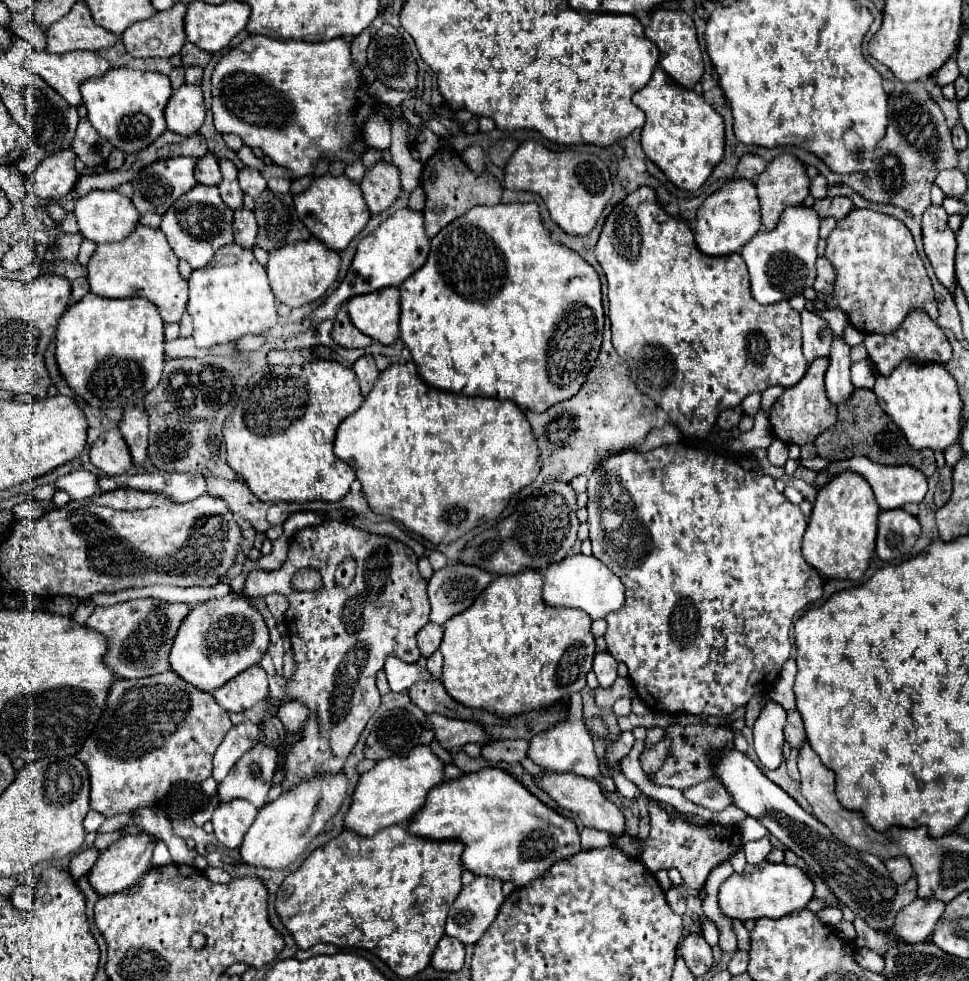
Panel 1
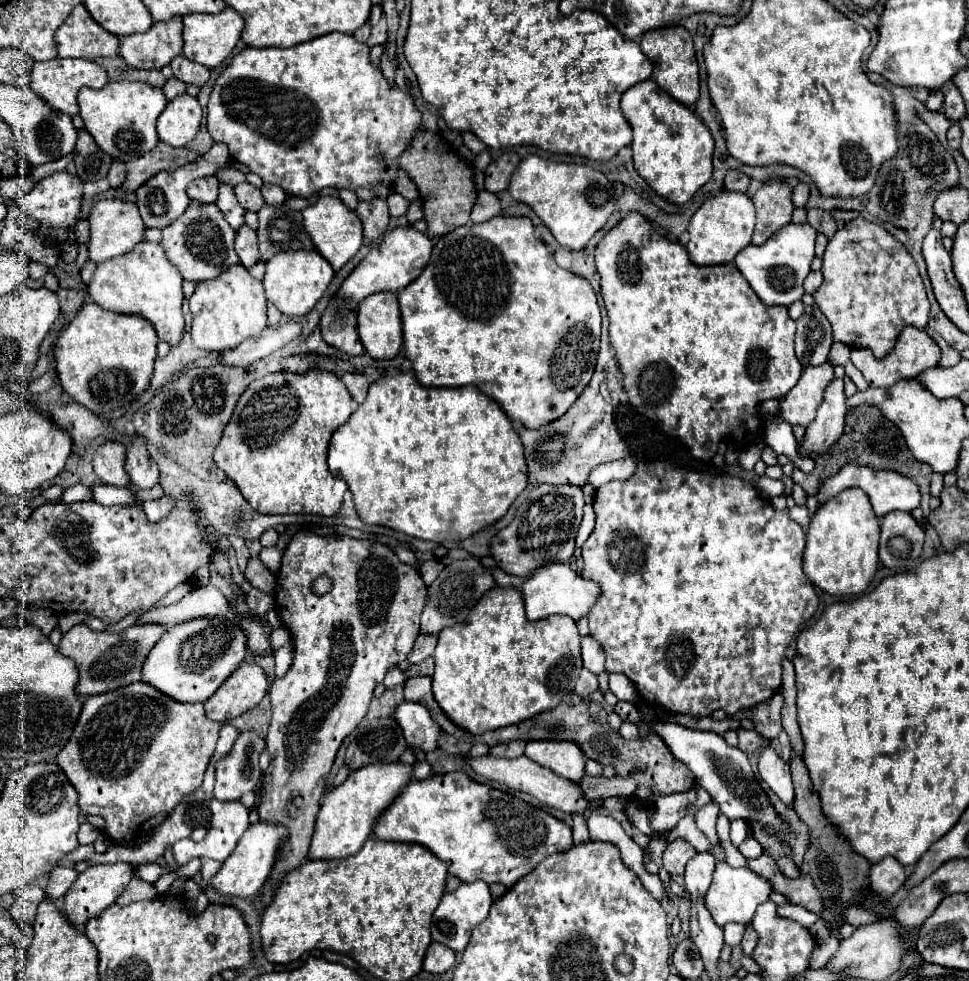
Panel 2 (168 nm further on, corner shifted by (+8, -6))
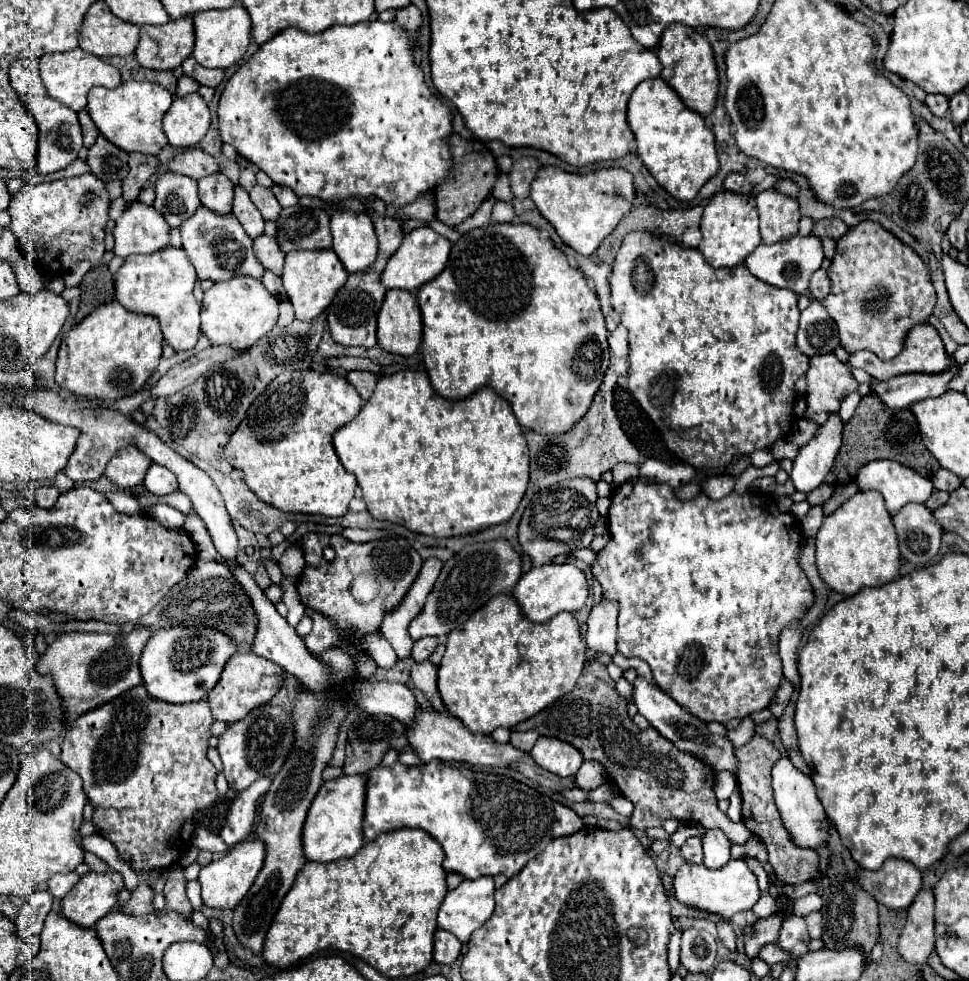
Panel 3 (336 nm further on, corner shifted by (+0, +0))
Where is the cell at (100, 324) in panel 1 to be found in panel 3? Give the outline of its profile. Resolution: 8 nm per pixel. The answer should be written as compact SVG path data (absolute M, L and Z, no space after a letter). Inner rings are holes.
M112 301L94 309L64 335L56 359L56 383L76 397L126 397L142 389L156 371L160 357L162 331L158 319L136 315Z

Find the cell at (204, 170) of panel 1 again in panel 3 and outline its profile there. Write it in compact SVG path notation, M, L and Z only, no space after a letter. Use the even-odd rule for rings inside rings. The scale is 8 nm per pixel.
M216 173L214 177L204 177L198 181L198 195L204 207L214 213L228 215L234 201L234 183L224 173Z

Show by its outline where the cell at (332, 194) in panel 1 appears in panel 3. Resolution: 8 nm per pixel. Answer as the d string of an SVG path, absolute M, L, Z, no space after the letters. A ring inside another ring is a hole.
M336 213L330 219L334 237L334 253L348 273L360 273L372 267L378 255L378 239L374 223L364 213Z

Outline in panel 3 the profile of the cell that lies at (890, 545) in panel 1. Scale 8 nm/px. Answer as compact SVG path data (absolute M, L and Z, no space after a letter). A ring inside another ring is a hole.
M910 503L896 517L894 527L902 557L916 565L930 563L940 551L942 527L926 505Z

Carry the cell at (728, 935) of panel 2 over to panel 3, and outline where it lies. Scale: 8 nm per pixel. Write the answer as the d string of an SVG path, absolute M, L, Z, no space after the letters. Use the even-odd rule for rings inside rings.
M762 893L762 895L760 895L760 899L758 899L758 903L752 907L752 911L754 911L760 919L770 917L772 913L776 913L776 911L778 911L776 899L774 899L774 897L770 897L768 893Z

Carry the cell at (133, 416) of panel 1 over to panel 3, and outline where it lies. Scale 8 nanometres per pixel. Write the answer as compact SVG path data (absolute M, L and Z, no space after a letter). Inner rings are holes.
M154 463L146 473L144 487L154 495L170 495L178 491L178 479L170 469Z

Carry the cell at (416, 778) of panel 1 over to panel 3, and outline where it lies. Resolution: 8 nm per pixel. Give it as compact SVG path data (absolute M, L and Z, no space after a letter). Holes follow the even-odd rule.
M342 775L338 779L322 783L318 795L314 797L304 827L302 827L302 849L306 861L338 861L352 857L364 843L362 837L362 817L366 797L366 777L364 775Z

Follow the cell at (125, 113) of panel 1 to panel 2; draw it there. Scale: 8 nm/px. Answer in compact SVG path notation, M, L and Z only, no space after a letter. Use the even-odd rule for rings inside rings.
M110 81L102 89L82 87L78 91L80 117L86 131L94 137L96 145L104 153L118 161L130 161L154 149L154 145L158 143L156 119L166 107L166 103L168 101L162 89L142 81Z

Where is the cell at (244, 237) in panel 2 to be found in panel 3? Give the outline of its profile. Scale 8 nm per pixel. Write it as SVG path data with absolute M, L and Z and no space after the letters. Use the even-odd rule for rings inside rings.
M258 237L258 241L254 241L254 253L258 257L258 261L264 265L264 269L280 275L282 267L284 267L284 253L280 251L280 245L276 239L272 237Z

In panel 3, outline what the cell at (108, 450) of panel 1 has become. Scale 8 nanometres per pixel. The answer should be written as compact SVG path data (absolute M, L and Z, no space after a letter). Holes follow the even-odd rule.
M128 445L128 447L116 451L116 455L110 459L104 475L114 485L118 485L122 489L130 489L130 487L142 485L144 475L150 465L152 465L152 459L148 455L144 455L134 445Z

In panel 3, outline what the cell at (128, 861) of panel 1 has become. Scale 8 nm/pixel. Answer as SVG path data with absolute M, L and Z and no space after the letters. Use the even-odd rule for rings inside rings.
M86 873L76 887L62 899L62 915L78 927L90 929L118 903L118 891L124 887L122 875Z

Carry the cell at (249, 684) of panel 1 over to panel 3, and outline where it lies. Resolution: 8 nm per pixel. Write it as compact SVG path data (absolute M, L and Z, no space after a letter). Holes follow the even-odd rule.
M240 649L228 659L228 663L220 675L220 681L208 693L212 717L216 721L224 721L228 725L236 723L242 717L246 717L254 707L268 703L280 691L282 685L284 685L284 669L280 665L274 665L272 661L268 661L264 657L258 657L252 651Z

